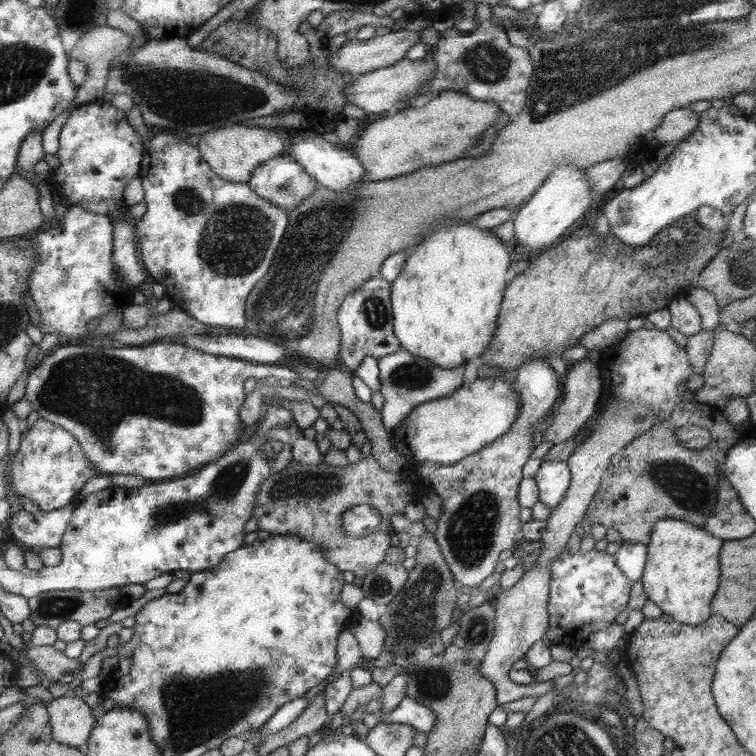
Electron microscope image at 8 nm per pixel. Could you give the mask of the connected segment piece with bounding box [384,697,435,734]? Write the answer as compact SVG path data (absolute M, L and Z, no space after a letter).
M404 697L394 709L392 715L384 722L391 721L428 734L435 724L435 714L429 708L414 702L411 698Z

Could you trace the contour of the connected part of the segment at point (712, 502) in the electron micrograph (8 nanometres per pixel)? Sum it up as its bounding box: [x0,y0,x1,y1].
[584,400,743,545]

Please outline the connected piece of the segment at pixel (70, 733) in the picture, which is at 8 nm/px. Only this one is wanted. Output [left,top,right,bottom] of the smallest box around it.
[46,693,96,748]

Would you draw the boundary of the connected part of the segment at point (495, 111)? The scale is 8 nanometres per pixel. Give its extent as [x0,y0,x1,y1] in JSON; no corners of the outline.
[353,90,502,182]

